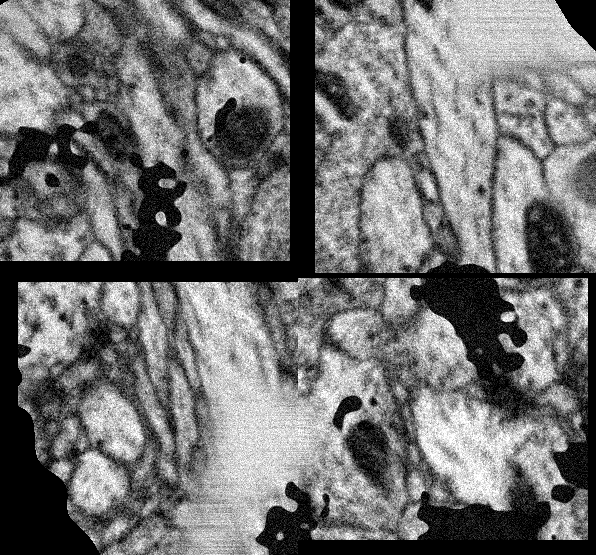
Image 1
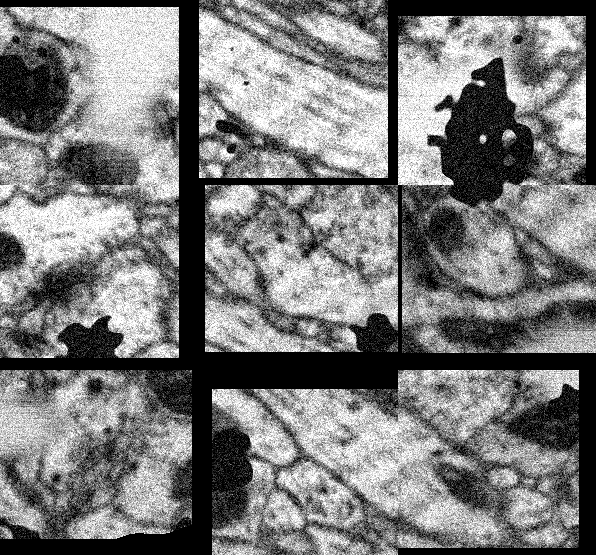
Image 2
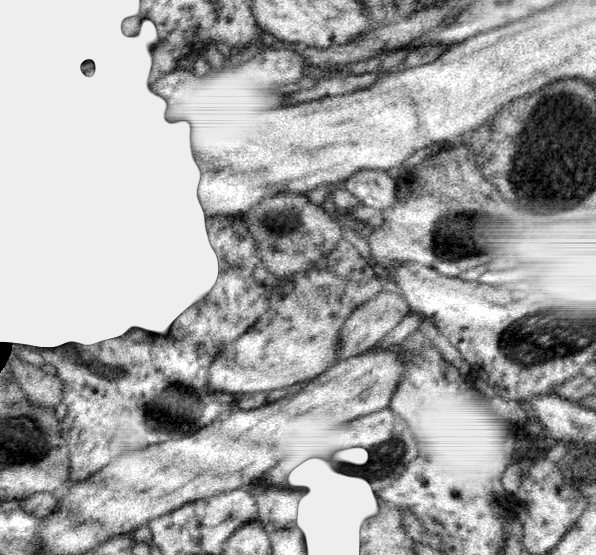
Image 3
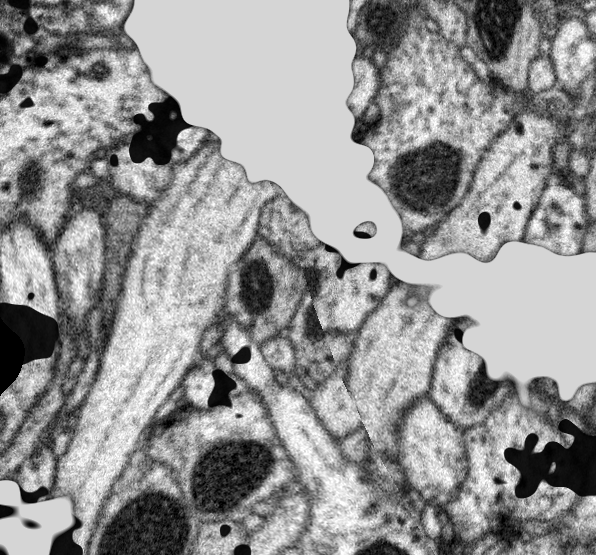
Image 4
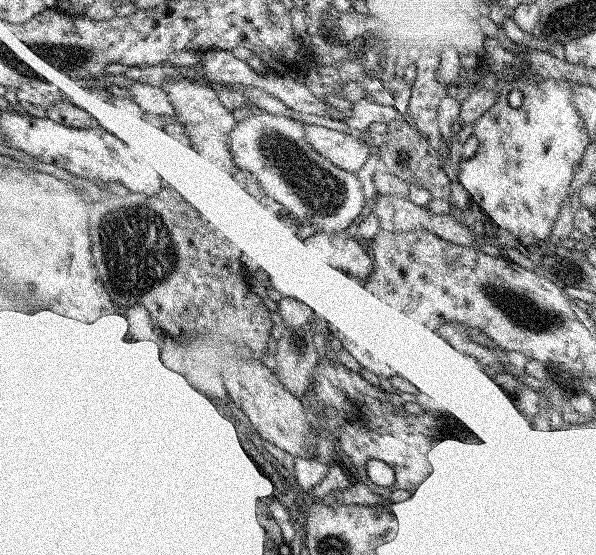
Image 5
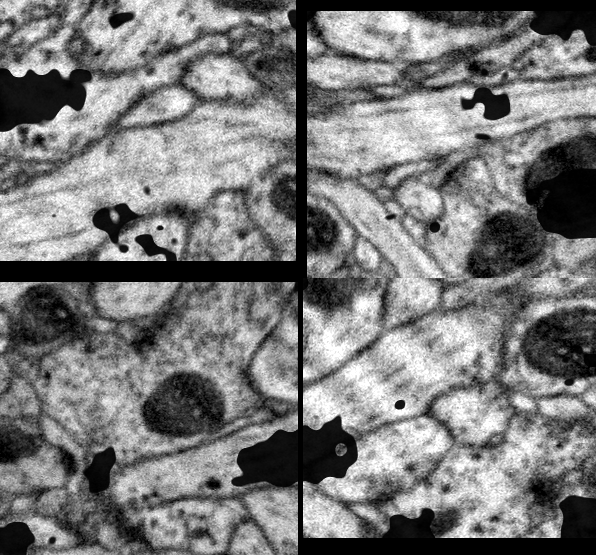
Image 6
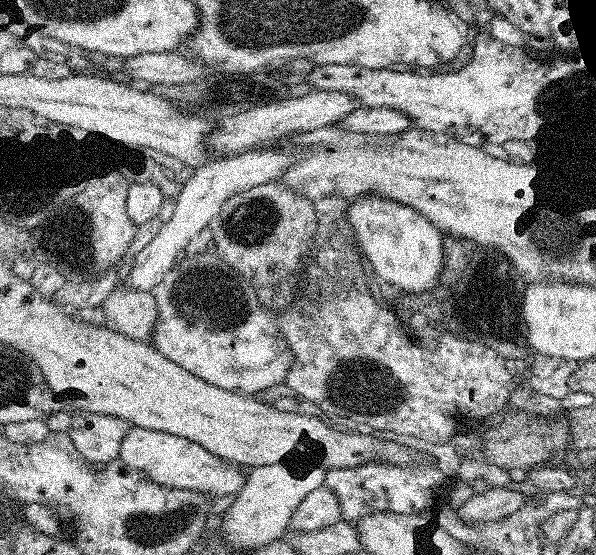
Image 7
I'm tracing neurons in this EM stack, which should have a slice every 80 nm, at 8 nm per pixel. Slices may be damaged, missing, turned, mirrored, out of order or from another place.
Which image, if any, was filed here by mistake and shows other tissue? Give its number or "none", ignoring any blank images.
5

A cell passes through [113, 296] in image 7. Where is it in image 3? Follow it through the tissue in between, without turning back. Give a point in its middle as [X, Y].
[375, 318]

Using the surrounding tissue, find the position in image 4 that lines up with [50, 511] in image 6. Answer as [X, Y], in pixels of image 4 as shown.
[550, 85]

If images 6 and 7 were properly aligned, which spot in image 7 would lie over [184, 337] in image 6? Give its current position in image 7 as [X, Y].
[370, 322]

